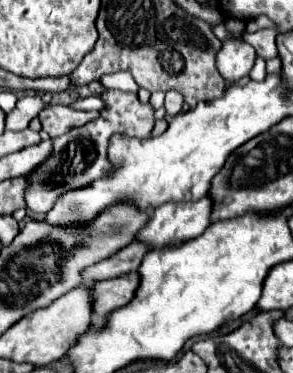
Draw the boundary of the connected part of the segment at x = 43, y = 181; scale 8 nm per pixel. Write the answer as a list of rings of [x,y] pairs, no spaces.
[[[104,90],[98,98],[106,104],[106,108],[100,110],[100,116],[94,122],[84,124],[80,128],[72,128],[64,136],[56,138],[52,156],[36,172],[28,176],[30,186],[26,190],[26,204],[30,210],[46,214],[52,208],[54,198],[60,196],[62,192],[82,188],[92,180],[102,178],[110,168],[106,160],[106,146],[112,134],[122,132],[136,138],[150,136],[150,130],[154,126],[154,108],[150,102],[140,102],[136,92],[122,92],[122,90]]]

